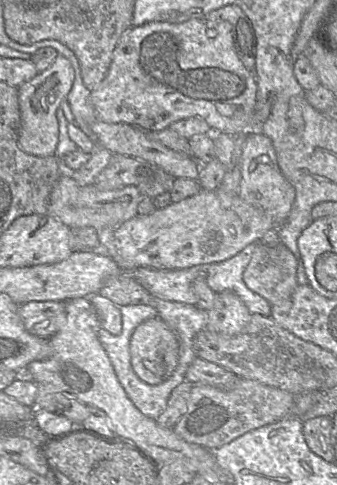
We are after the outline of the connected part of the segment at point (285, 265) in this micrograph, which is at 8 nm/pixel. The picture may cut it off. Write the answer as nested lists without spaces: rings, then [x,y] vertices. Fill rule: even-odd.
[[[258,244],[243,274],[246,286],[264,297],[270,305],[283,304],[298,286],[298,262],[283,244]]]

